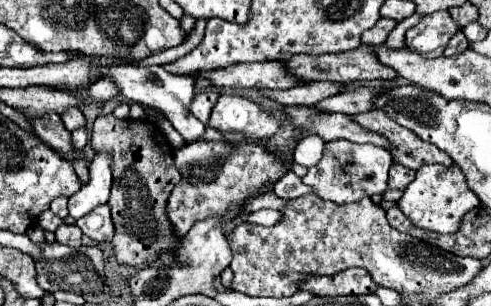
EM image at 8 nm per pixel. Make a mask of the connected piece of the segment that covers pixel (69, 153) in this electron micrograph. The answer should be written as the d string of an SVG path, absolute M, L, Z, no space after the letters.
M47 114L47 118L31 118L33 128L41 142L45 142L55 154L59 154L63 160L73 164L73 170L77 172L81 184L89 182L89 162L83 154L83 150L77 150L71 142L71 132L63 126L59 114Z

